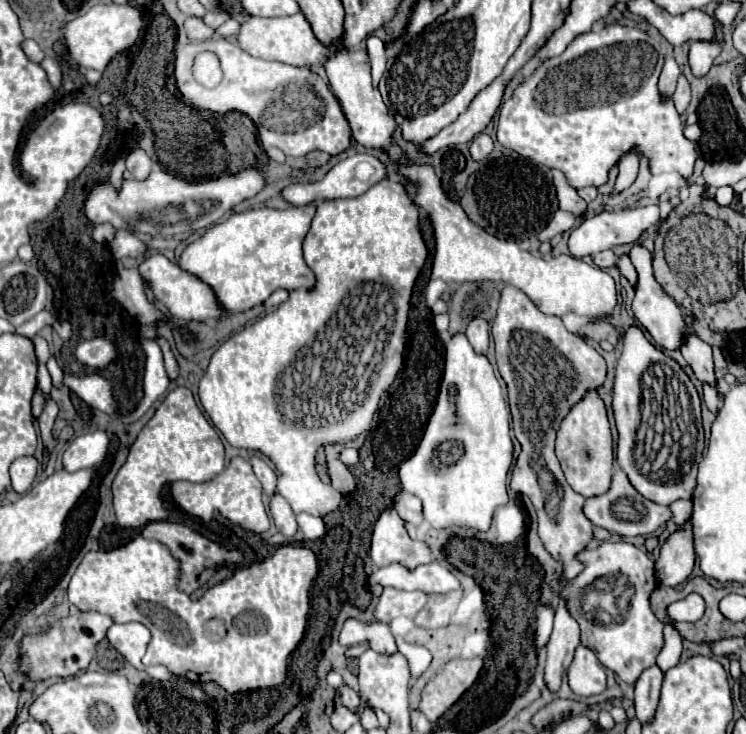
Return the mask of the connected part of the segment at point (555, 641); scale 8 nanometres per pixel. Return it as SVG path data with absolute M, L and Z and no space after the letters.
M560 602L556 608L556 616L554 616L554 632L546 648L548 658L546 658L544 682L550 692L558 692L578 644L580 644L578 622L568 614L566 604Z

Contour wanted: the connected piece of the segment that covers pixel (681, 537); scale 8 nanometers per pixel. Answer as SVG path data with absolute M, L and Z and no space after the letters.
M686 524L686 528L676 530L660 550L660 558L656 562L656 580L662 586L678 586L688 580L692 568L694 568L694 538L692 528Z

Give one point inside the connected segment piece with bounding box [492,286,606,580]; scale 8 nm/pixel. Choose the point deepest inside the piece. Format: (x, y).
(534, 352)

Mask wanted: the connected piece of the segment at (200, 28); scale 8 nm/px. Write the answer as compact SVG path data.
M190 16L186 22L184 22L184 28L186 28L186 34L190 40L208 40L214 36L214 28L206 26L202 18L196 18L196 16Z

